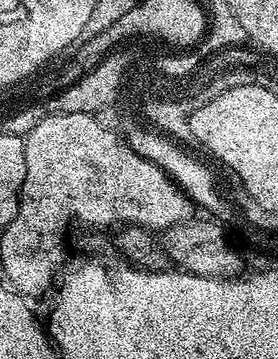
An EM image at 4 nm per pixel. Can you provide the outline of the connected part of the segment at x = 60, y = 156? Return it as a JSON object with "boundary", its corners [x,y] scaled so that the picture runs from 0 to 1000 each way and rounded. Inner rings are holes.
{"boundary":[[[194,318],[151,329],[151,340],[137,340],[137,351],[122,351],[122,362],[108,362],[97,379],[83,382],[86,415],[94,418],[94,496],[108,507],[126,501],[165,501],[180,507],[187,538],[219,532],[252,532],[252,538],[281,546],[320,543],[353,563],[381,565],[403,577],[403,591],[432,613],[450,613],[442,621],[460,630],[486,630],[493,635],[529,635],[536,641],[586,641],[612,632],[615,624],[647,624],[655,616],[680,610],[694,599],[691,579],[698,582],[694,560],[683,554],[673,535],[619,499],[615,490],[576,471],[554,451],[540,451],[525,440],[511,440],[460,404],[457,387],[428,365],[399,368],[374,362],[353,343],[342,340],[338,323],[313,323],[309,318]]]}

